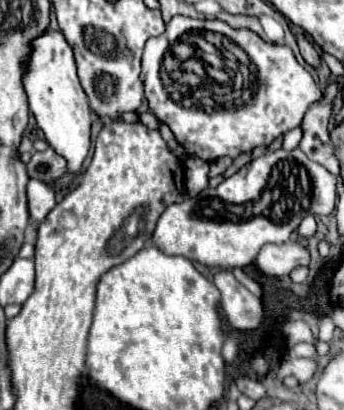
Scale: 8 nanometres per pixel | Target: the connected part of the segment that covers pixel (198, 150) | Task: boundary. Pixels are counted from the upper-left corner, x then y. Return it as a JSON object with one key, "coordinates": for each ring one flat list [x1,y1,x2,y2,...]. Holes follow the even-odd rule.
{"coordinates":[[173,16,161,36,149,38,141,60,141,80,145,86,145,100,153,114,171,128,175,140,185,148,187,156,195,156,205,162,213,162,221,156,237,158,241,152,249,152,257,146,269,146,277,136,297,128,305,116,305,110,323,94,313,76,297,62,289,46,269,44,255,32,247,28,231,28,221,20,197,20,185,16],[185,30,212,31,241,46,245,54,249,54,249,60,257,66,255,82,243,88,233,86,231,92,225,94,229,98,213,98,211,108,197,102,191,102,187,108,174,102,167,88,161,86,161,74,157,74,157,66,161,66,161,54,165,54,171,44,185,34]]}

